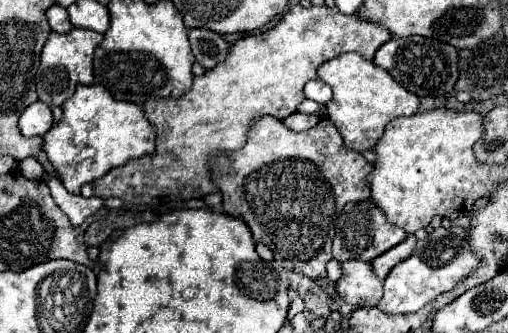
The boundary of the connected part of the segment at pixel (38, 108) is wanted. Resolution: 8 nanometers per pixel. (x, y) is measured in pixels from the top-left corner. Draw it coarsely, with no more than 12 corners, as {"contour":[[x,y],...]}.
{"contour":[[35,101],[21,119],[27,137],[45,135],[53,127],[51,107]]}

